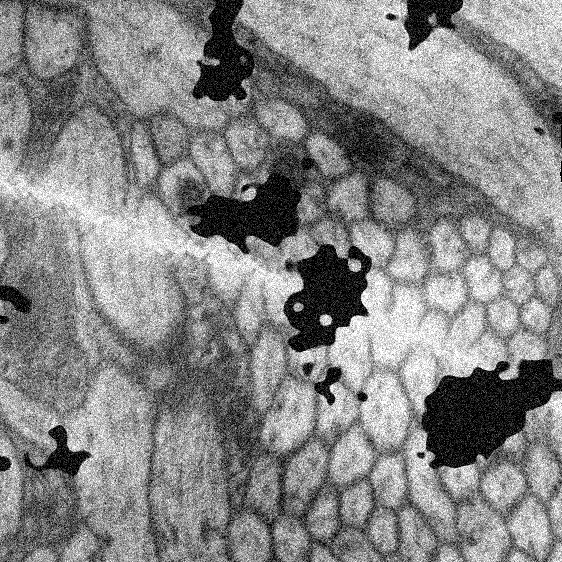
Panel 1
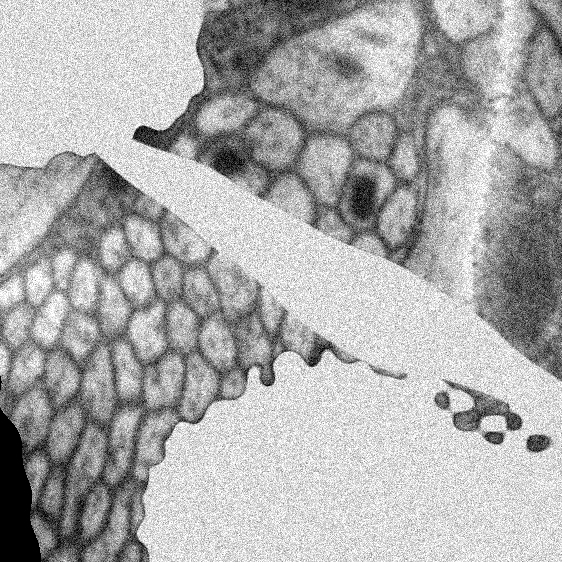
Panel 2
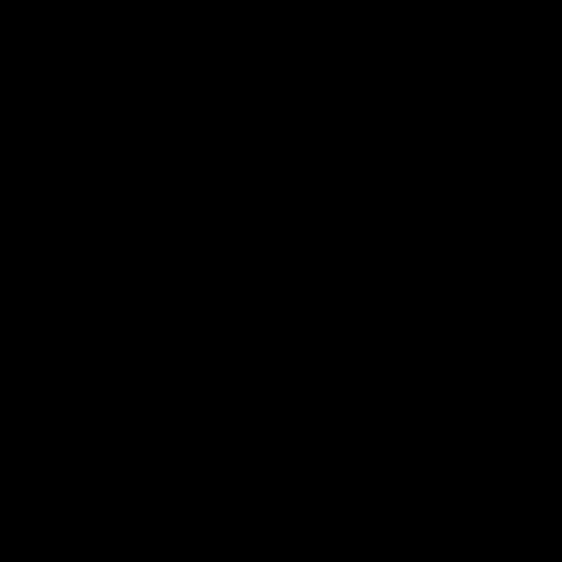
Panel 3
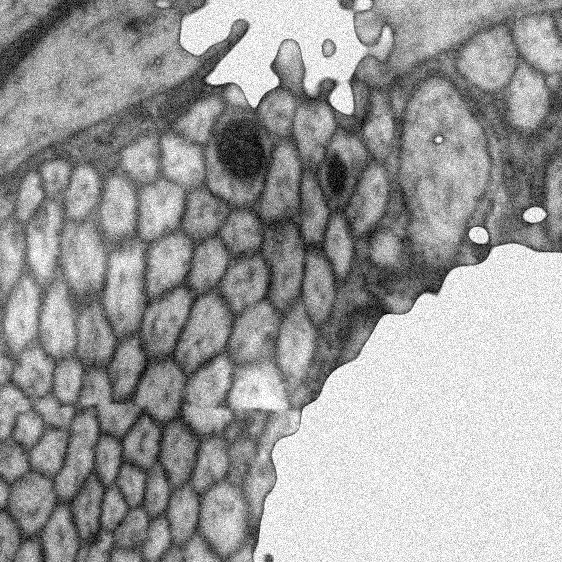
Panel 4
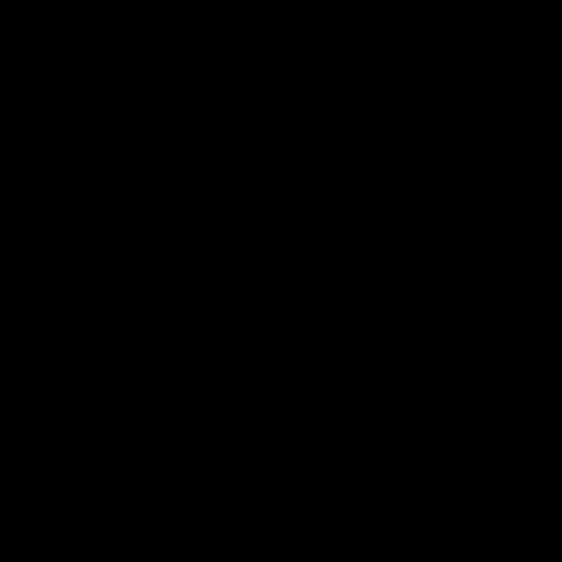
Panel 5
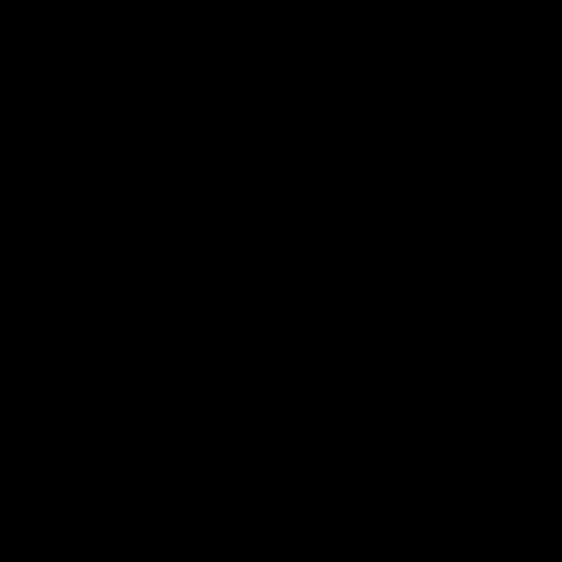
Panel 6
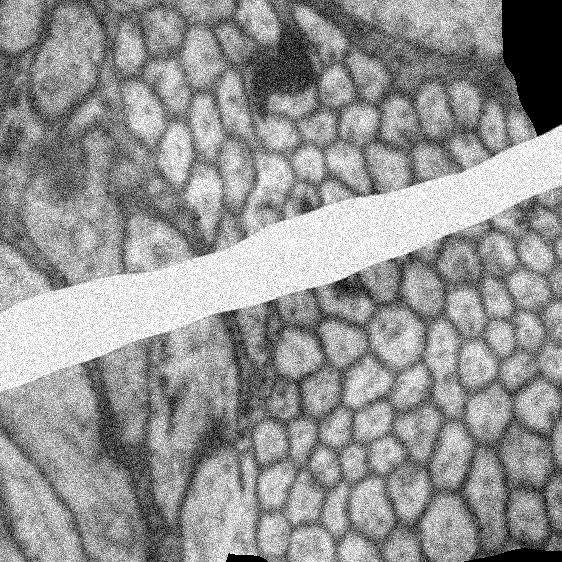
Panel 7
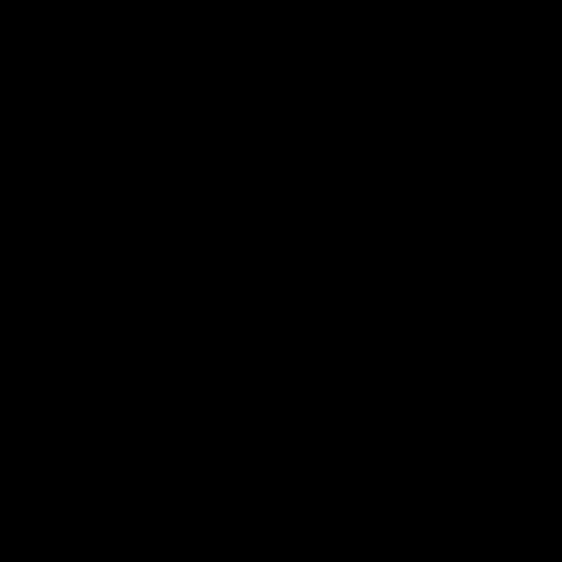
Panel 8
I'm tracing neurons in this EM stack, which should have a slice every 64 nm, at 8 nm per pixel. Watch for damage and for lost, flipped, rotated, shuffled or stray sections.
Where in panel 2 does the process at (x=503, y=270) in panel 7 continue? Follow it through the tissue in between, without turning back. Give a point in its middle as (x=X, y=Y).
(x=62, y=375)

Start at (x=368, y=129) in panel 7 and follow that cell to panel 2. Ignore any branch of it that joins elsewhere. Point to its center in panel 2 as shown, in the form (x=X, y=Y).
(x=136, y=282)

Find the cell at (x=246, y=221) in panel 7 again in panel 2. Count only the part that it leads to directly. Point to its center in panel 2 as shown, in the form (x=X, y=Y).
(x=218, y=345)

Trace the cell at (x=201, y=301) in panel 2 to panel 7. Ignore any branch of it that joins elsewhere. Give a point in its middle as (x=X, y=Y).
(x=279, y=135)

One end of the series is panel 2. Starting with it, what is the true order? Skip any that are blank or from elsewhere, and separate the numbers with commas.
2, 1, 4, 7

